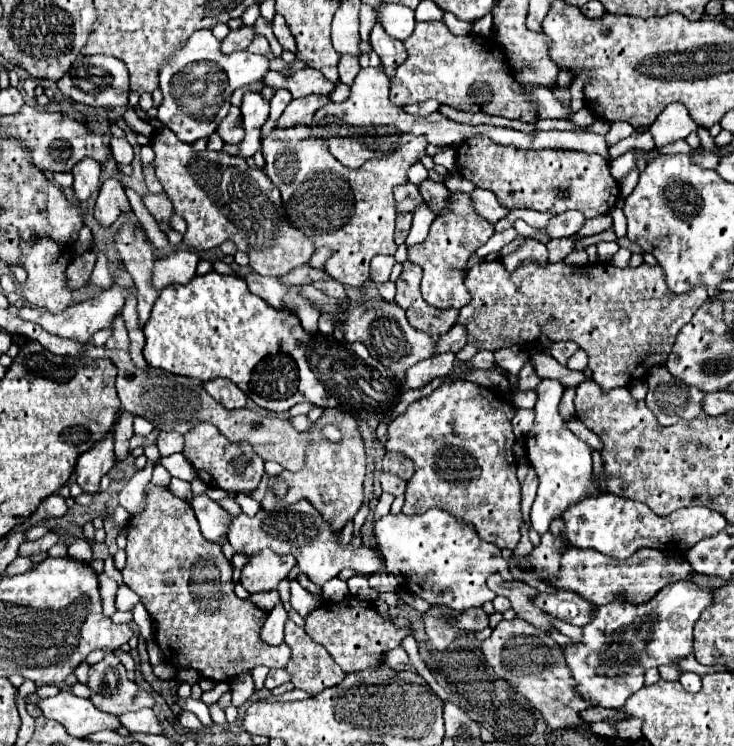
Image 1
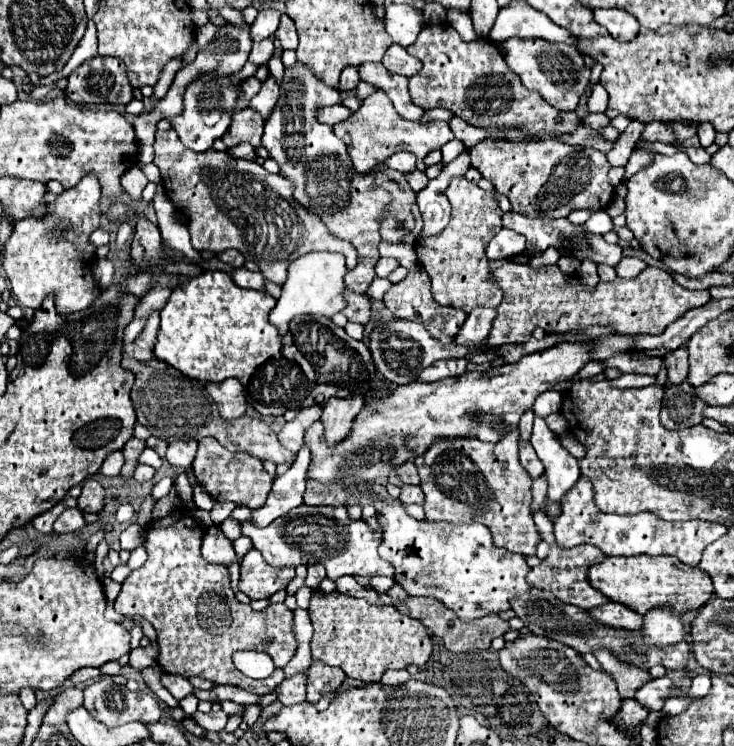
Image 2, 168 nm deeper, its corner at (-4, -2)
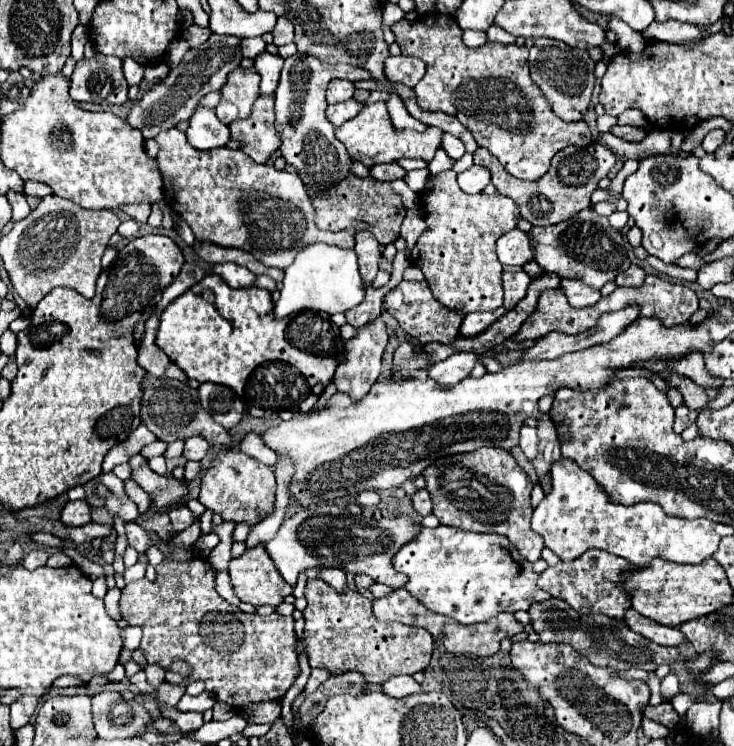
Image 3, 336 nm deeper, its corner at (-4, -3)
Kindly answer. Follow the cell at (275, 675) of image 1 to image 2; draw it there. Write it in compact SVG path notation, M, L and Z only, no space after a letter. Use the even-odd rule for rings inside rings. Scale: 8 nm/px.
M295 674L291 678L285 678L277 688L277 698L281 704L299 704L305 702L305 674Z

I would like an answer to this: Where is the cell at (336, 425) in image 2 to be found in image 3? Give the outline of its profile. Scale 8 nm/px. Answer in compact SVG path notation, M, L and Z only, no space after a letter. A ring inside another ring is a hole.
M377 317L375 321L369 321L367 325L359 327L355 337L349 339L345 343L345 355L343 355L343 363L339 361L339 369L335 369L335 385L339 391L347 393L351 399L359 401L363 399L371 385L379 379L381 375L381 355L387 347L387 329L385 329L385 323L381 317Z

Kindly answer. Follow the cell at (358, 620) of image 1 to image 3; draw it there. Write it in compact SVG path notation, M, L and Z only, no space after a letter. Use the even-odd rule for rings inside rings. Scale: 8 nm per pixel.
M309 579L305 587L305 651L311 667L323 667L331 673L359 671L369 683L385 683L395 675L413 675L425 671L433 653L433 637L421 627L401 623L381 623L375 619L371 599L363 593L337 591L321 579Z

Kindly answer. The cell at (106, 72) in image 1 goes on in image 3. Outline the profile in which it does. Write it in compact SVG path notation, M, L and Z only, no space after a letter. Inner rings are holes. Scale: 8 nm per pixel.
M97 53L91 59L77 61L77 67L71 75L71 97L75 101L91 101L99 105L123 105L127 101L127 81L123 77L123 65L119 57L109 57Z

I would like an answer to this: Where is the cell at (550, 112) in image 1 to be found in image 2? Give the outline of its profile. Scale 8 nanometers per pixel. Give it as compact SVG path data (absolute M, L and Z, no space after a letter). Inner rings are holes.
M587 114L583 120L581 120L581 126L587 126L587 128L603 128L609 124L609 118L605 114Z

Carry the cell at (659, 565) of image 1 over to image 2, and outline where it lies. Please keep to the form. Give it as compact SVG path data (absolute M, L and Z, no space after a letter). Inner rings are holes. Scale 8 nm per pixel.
M633 556L633 558L605 558L599 564L593 564L587 570L589 584L603 592L611 602L619 602L639 614L645 614L649 608L669 604L675 612L683 614L685 610L699 608L713 598L713 584L707 572L687 566L681 560L671 556Z

